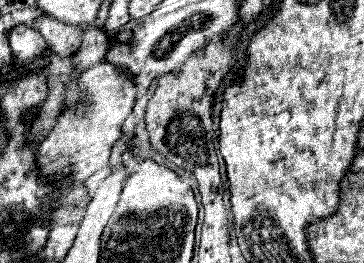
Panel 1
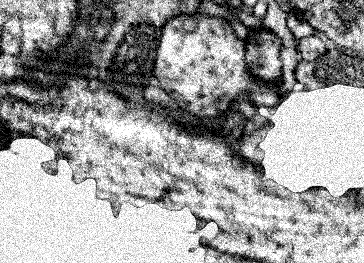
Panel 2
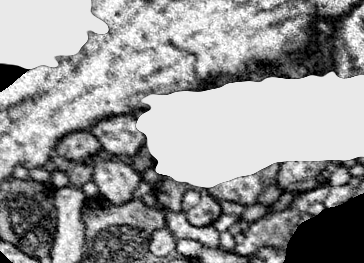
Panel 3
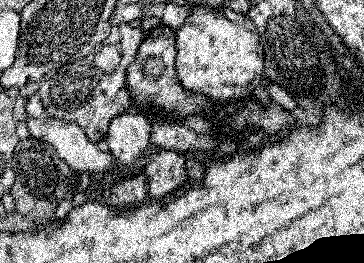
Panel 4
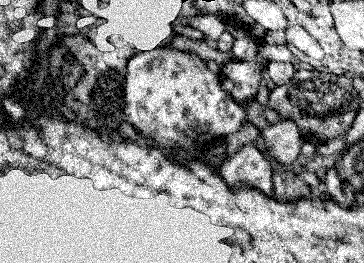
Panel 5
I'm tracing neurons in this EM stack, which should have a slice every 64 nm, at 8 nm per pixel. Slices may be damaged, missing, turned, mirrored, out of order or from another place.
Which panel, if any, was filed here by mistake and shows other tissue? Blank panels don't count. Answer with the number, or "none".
1

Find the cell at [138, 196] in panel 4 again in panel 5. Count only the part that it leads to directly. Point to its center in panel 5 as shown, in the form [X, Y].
[286, 187]

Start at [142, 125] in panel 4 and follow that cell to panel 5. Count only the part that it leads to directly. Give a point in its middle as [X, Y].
[282, 139]

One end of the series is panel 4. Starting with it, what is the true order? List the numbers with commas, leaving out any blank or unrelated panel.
4, 3, 2, 5

